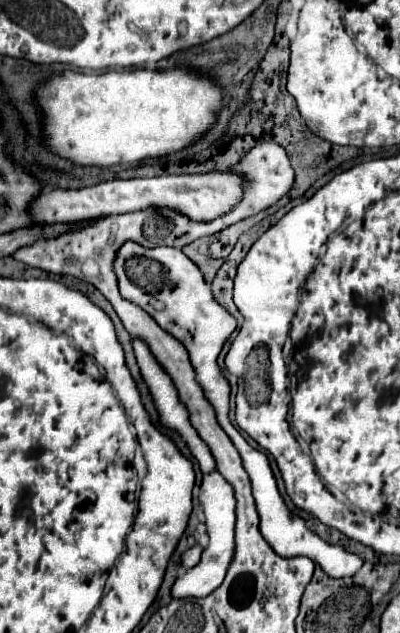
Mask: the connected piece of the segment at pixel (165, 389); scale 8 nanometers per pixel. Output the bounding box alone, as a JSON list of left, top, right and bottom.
[133,338,217,474]

